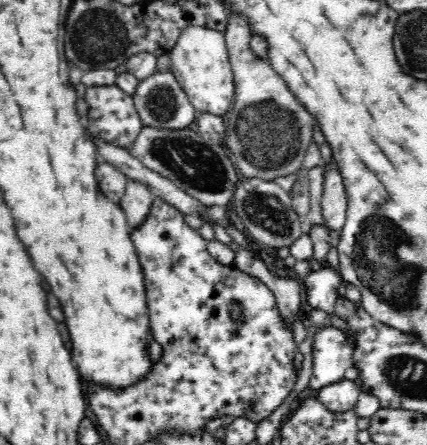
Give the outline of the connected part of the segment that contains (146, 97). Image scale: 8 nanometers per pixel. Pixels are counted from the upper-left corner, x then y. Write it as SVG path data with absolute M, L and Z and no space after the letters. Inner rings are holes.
M171 72L166 74L155 73L139 81L138 88L133 94L135 107L141 116L143 124L153 128L170 130L183 130L192 128L196 118L196 109L188 101L186 93L178 85L178 81Z

